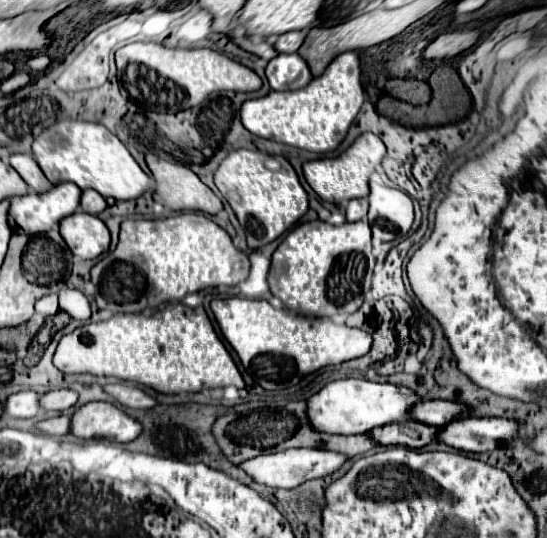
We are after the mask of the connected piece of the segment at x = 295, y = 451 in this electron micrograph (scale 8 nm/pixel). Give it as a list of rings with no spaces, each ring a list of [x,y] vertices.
[[[291,448],[287,452],[273,452],[273,454],[255,456],[251,460],[245,460],[243,464],[237,464],[237,466],[259,484],[265,484],[269,488],[287,488],[289,490],[289,488],[297,488],[299,484],[303,484],[307,480],[321,478],[321,476],[335,472],[345,460],[347,460],[347,456],[337,454],[337,452],[329,452],[329,450],[321,450],[321,448]]]

